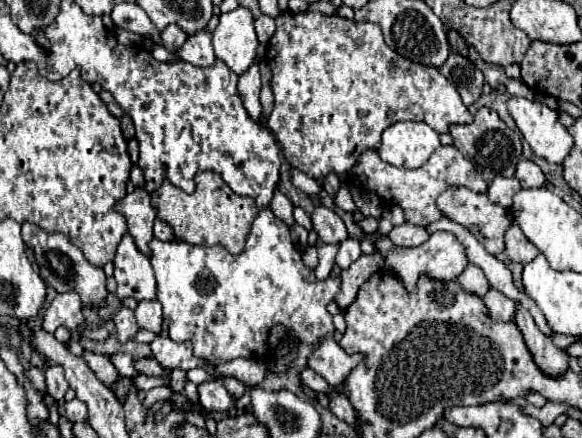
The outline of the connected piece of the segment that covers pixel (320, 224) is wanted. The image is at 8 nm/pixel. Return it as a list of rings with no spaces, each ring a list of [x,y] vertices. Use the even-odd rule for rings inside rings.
[[[323,204],[315,208],[311,220],[313,220],[313,228],[319,234],[323,244],[341,244],[343,240],[349,238],[343,220],[333,210],[325,208]]]

